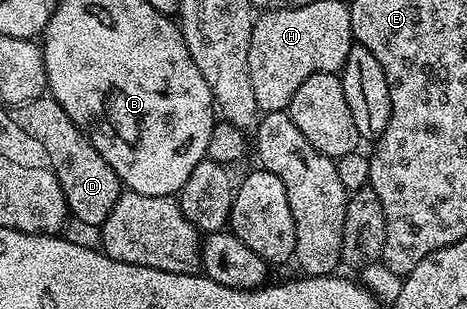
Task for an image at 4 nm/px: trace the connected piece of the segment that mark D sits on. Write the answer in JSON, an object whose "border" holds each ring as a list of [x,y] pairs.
{"border":[[[45,94],[29,102],[24,107],[24,112],[20,112],[20,124],[24,124],[24,128],[28,128],[32,136],[40,136],[43,144],[48,144],[58,182],[64,183],[64,192],[68,192],[68,200],[72,200],[69,213],[82,222],[104,224],[122,191],[118,174],[114,174],[110,162],[106,162],[106,158],[98,154],[96,147],[51,95]]]}

